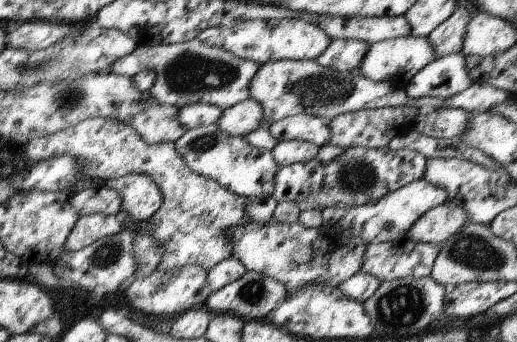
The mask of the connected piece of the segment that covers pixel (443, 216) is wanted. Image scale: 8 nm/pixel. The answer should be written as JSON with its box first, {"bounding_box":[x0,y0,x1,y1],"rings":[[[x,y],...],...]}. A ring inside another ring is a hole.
{"bounding_box":[405,201,468,244],"rings":[[[446,201],[428,209],[407,230],[405,237],[414,242],[440,244],[449,239],[468,220],[466,211]]]}

